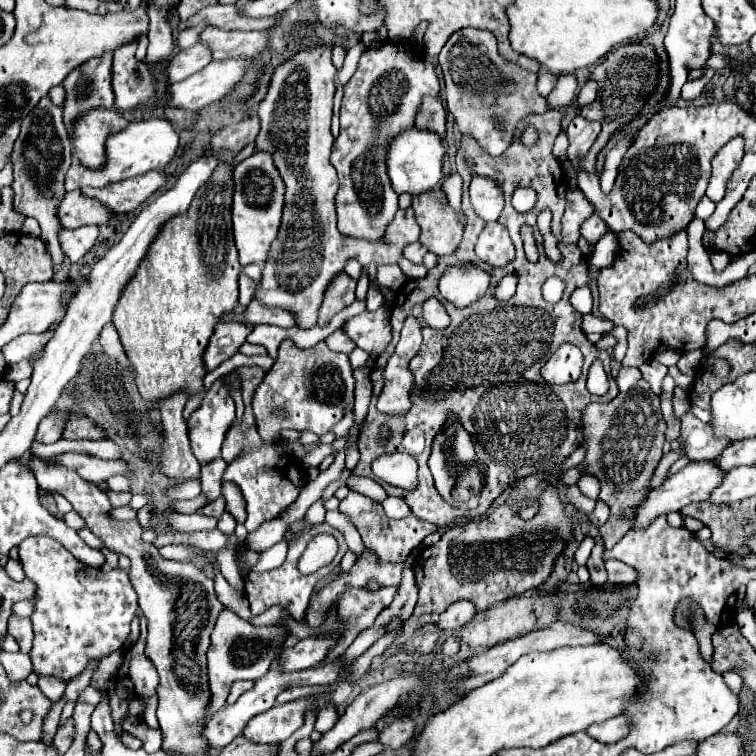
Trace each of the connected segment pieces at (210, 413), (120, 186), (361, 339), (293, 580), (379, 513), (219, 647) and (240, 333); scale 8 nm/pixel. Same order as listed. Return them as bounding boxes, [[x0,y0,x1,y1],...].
[[188,372,242,464],[82,172,166,214],[342,304,392,354],[244,522,346,620],[340,492,436,563],[208,608,290,716],[204,320,254,370]]

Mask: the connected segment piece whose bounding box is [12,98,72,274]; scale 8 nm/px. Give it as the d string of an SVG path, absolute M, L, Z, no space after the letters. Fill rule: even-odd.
M42 98L38 106L26 116L26 120L22 120L22 130L12 150L12 164L14 164L14 182L12 182L14 210L20 212L22 216L32 216L38 220L42 228L40 238L52 256L52 270L56 274L64 262L64 252L58 240L58 234L62 230L62 224L58 220L58 204L66 194L64 178L72 164L72 144L62 122L60 106L52 106L48 98Z

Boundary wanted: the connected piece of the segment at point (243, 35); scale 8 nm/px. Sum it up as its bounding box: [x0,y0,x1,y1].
[202,26,270,60]

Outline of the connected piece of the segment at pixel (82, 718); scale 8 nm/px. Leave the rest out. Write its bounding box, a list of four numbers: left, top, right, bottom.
[70,704,94,748]

